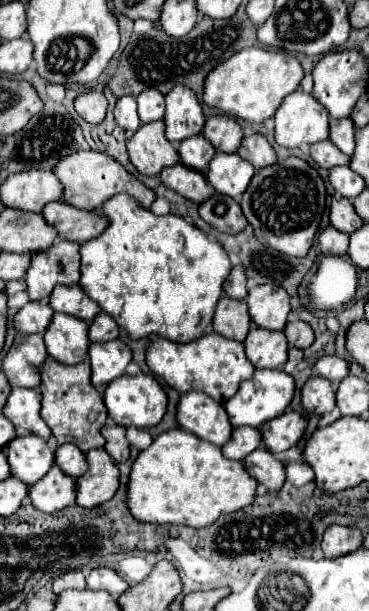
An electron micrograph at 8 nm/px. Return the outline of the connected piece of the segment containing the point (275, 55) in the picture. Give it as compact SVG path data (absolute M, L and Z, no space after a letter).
M254 46L234 54L230 60L222 62L218 68L214 68L214 72L210 72L204 84L204 102L234 118L264 122L274 116L280 102L298 88L302 78L304 70L296 56Z

